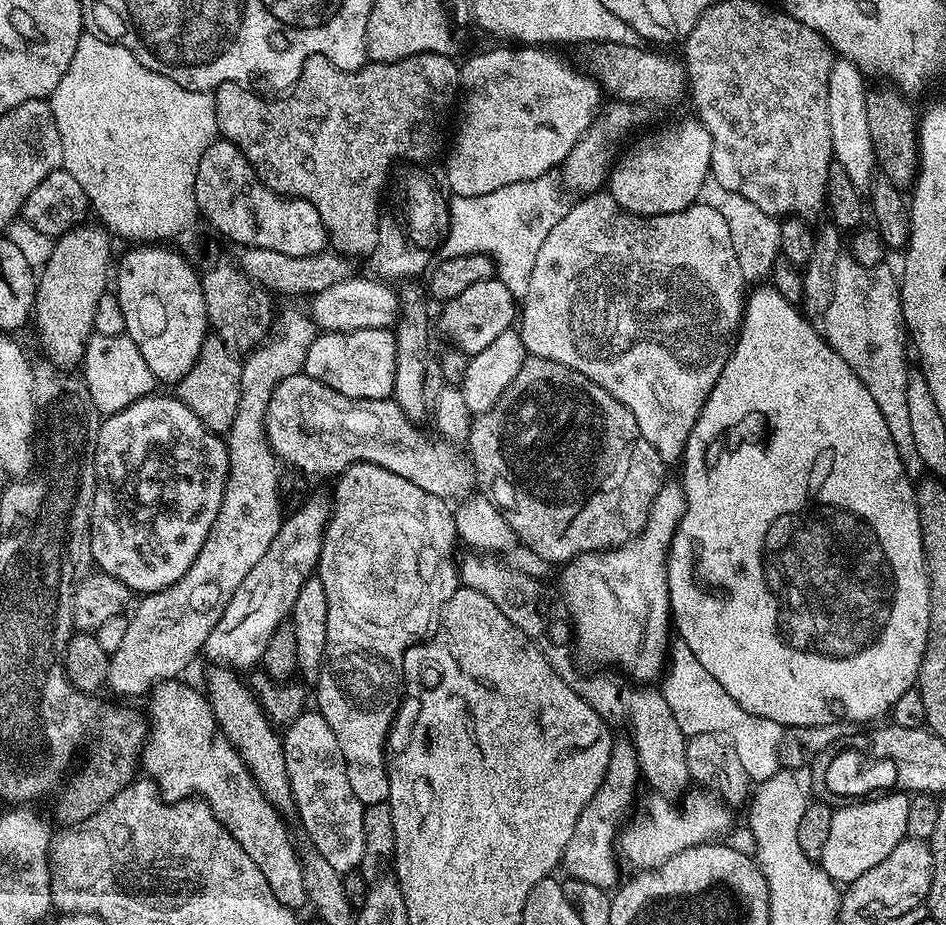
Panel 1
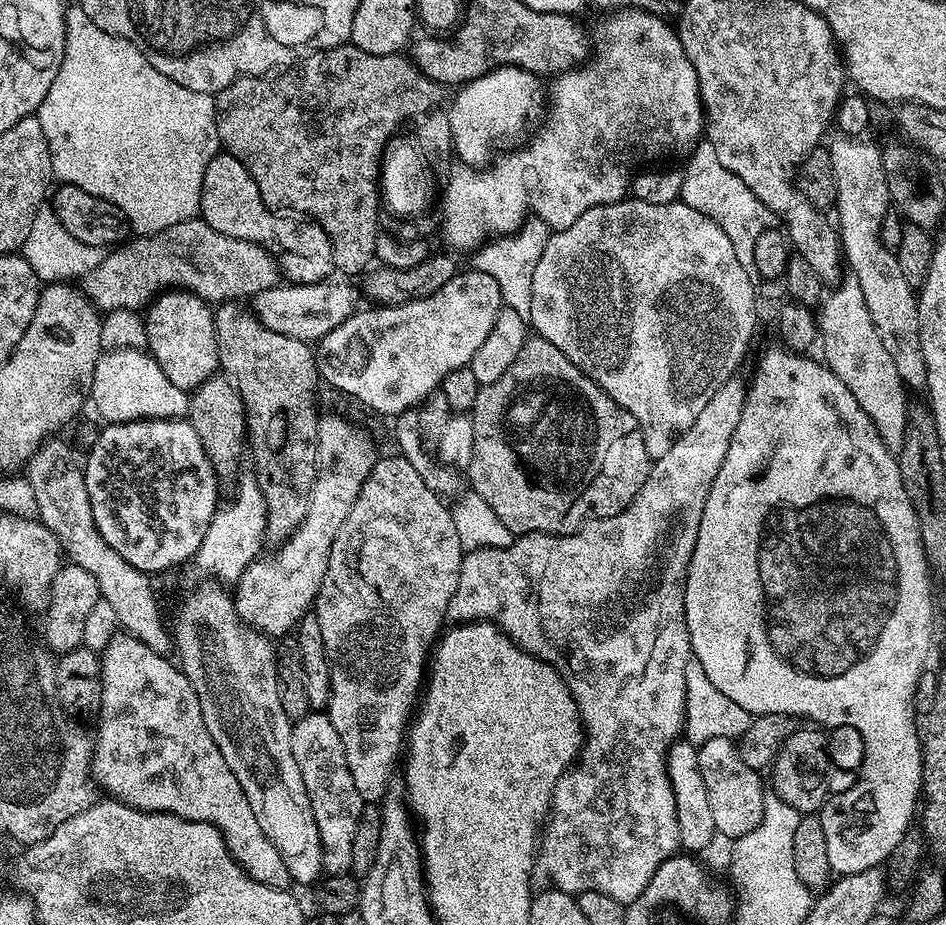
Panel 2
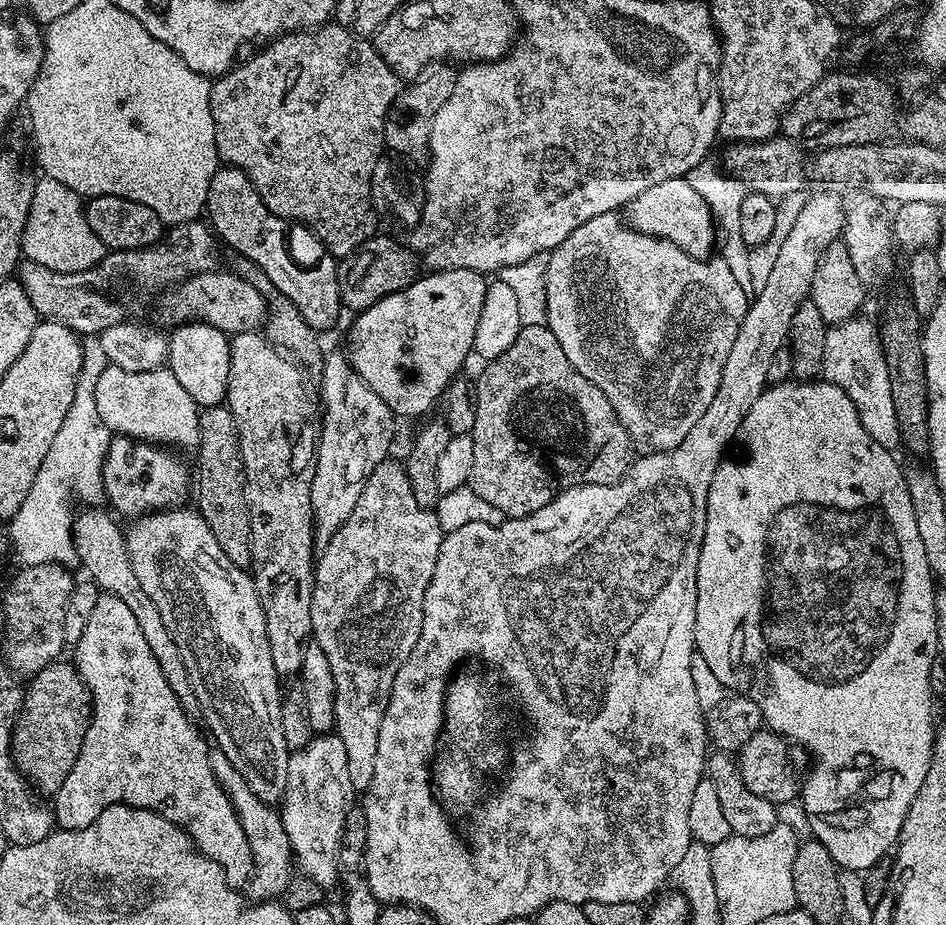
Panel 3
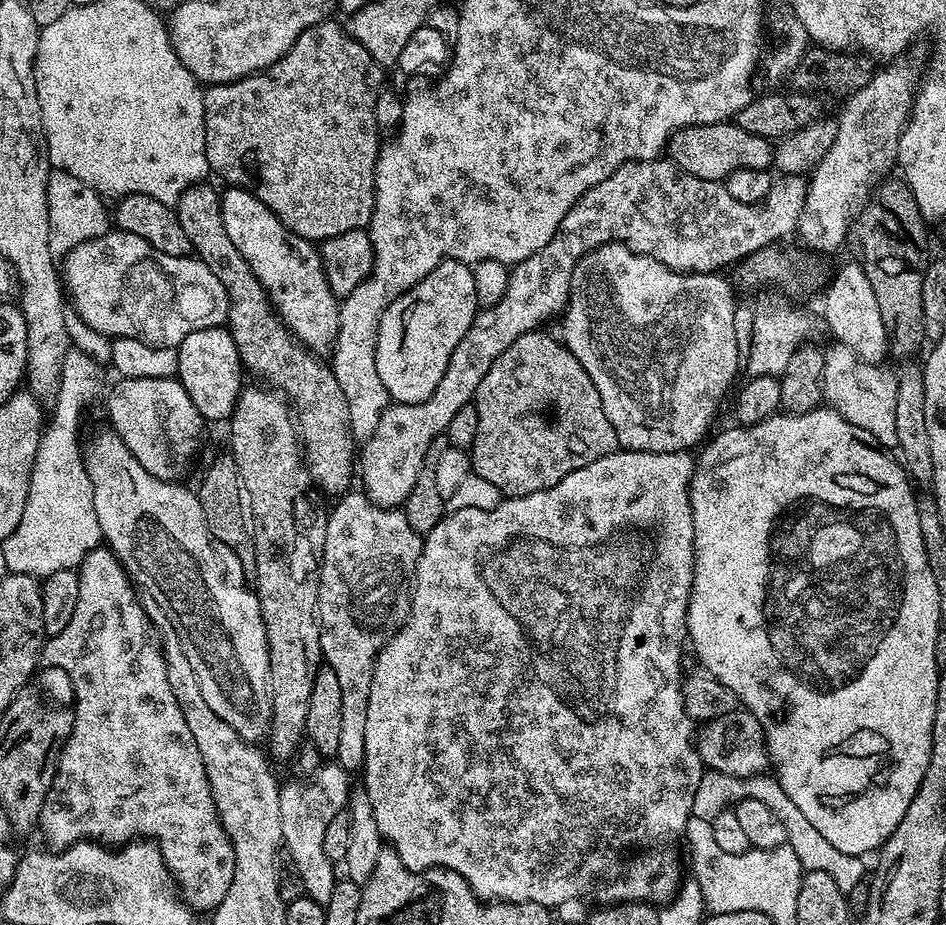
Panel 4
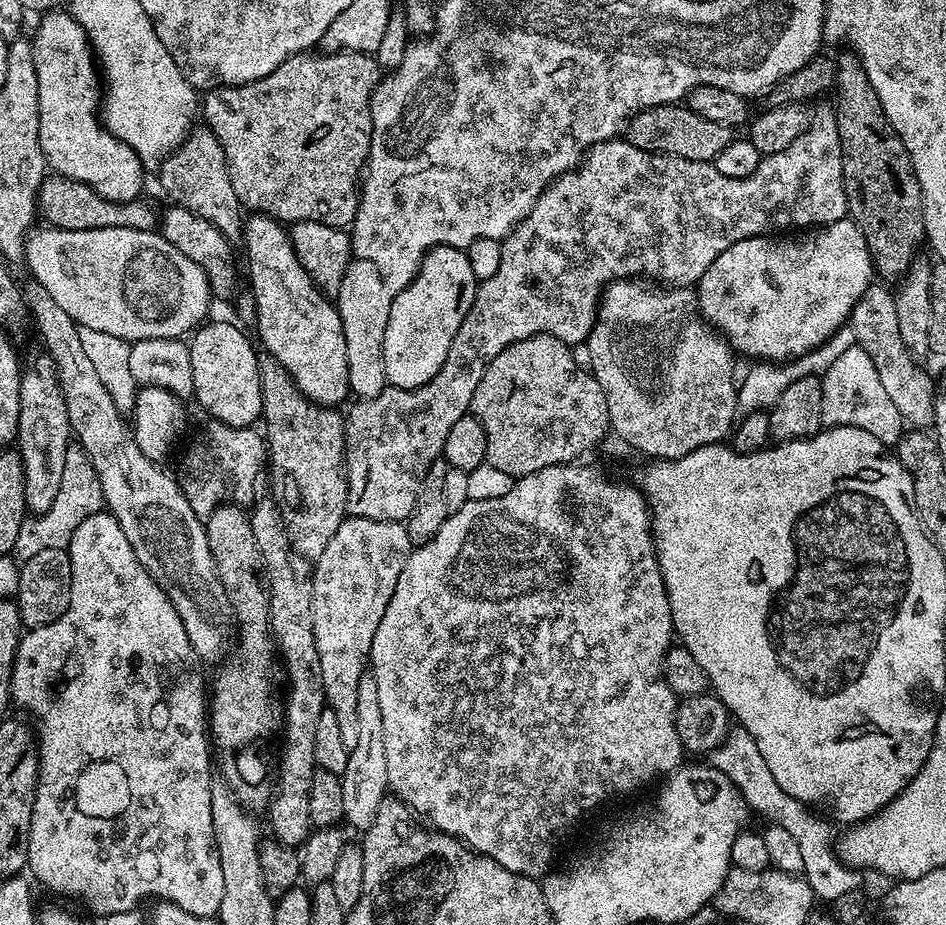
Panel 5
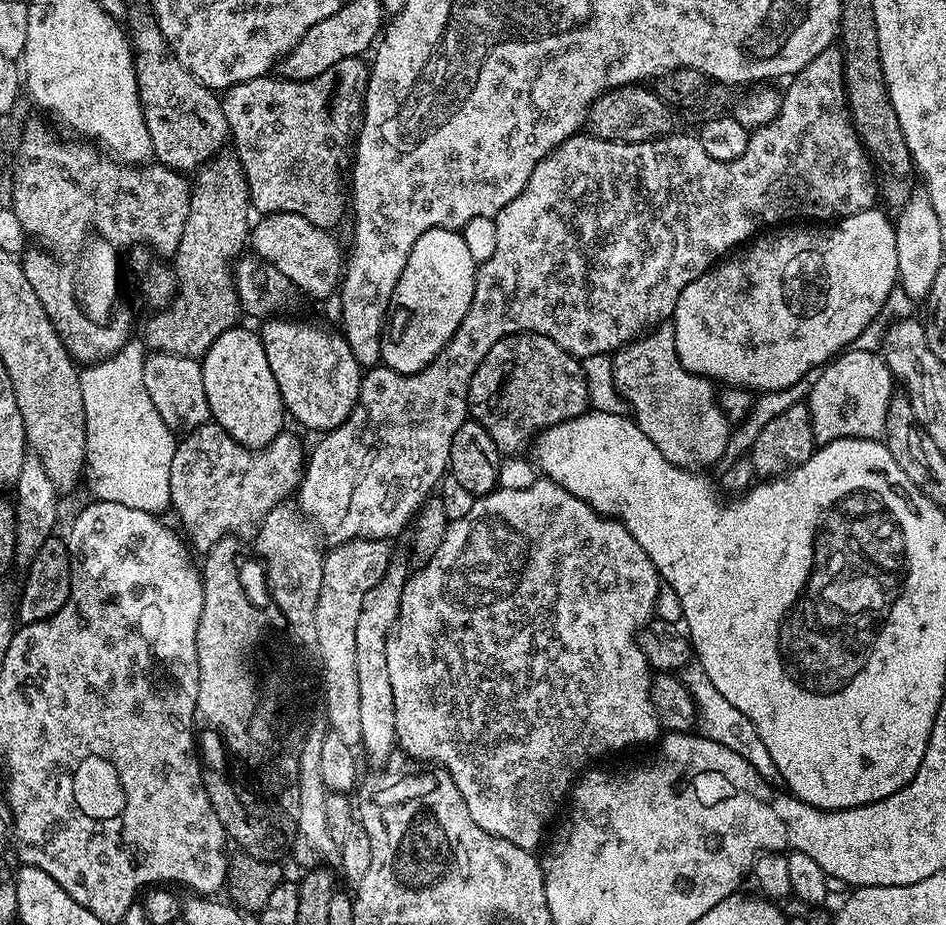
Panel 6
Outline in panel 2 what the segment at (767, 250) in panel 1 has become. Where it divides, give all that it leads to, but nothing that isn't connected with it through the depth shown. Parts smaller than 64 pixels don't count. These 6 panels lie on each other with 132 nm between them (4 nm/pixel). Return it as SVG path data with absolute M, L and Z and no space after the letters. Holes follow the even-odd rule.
M702 138L692 148L687 157L688 164L683 167L682 190L680 191L681 203L706 214L720 229L726 233L730 242L734 243L734 250L738 253L738 260L745 273L749 275L752 283L759 281L757 267L754 265L753 246L758 234L773 227L776 222L775 213L772 213L761 202L756 194L736 174L732 174L718 159L714 144L707 138Z

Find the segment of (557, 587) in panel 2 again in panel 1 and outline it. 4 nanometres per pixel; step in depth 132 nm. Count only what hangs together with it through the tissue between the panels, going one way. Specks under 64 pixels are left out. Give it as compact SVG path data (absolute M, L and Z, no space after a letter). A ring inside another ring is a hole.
M672 482L664 483L658 490L658 494L654 498L654 502L650 506L650 514L643 532L639 532L632 540L619 544L616 548L605 548L603 552L588 552L584 556L577 556L574 560L569 560L567 564L559 569L560 572L560 588L565 592L564 600L572 607L572 624L576 627L576 644L582 651L588 652L597 644L598 647L604 648L604 660L608 664L617 664L622 671L628 676L633 676L636 682L652 682L652 680L661 675L665 671L666 661L670 656L670 639L668 640L668 628L670 632L670 621L672 618L672 603L670 602L670 594L668 593L668 551L672 545L674 534L678 530L678 526L682 522L682 514L684 513L684 485L683 483ZM617 739L612 745L610 766L606 770L602 786L598 786L594 798L590 798L590 802L582 810L582 814L574 826L574 834L570 838L570 842L564 851L562 868L563 871L568 871L567 875L571 877L571 879L581 880L582 882L591 882L594 886L607 888L609 890L617 887L616 854L618 856L618 833L622 828L620 823L623 822L624 815L631 810L632 803L636 800L636 787L641 787L641 784L642 777L640 775L640 762L636 757L635 747L633 747L627 739L625 739L625 741Z

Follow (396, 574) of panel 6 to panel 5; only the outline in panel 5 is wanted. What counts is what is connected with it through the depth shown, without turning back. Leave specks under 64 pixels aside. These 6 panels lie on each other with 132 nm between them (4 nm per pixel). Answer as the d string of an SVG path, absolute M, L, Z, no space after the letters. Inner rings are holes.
M366 674L358 682L358 742L348 750L342 782L344 820L359 830L367 830L377 819L384 792L389 791L386 774L386 734L382 734L382 706L378 706L378 682Z

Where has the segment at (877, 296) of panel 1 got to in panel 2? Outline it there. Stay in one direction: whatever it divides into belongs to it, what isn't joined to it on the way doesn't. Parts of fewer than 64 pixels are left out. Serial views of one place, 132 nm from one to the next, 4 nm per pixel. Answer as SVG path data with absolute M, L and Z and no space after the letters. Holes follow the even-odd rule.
M845 275L823 297L818 308L818 344L819 347L824 347L823 363L827 364L835 376L842 378L846 390L850 390L858 406L866 410L886 450L890 450L892 456L899 457L902 442L906 442L909 393L902 378L898 378L898 370L890 359L890 354L878 338L878 330L874 330L870 310L866 310L866 298L862 296L862 286L858 284L856 276Z

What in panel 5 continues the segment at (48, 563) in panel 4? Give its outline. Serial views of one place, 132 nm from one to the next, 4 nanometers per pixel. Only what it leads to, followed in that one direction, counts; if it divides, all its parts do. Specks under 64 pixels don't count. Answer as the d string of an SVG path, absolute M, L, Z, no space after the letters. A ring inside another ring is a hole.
M70 446L66 450L66 463L62 469L62 487L58 489L58 492L57 511L75 512L77 516L73 520L60 518L54 508L46 510L42 514L29 515L25 519L22 530L18 530L18 542L14 549L17 561L23 562L34 558L34 554L39 554L42 550L65 547L72 539L76 527L82 526L82 522L86 522L86 518L90 518L105 507L100 479L83 448Z

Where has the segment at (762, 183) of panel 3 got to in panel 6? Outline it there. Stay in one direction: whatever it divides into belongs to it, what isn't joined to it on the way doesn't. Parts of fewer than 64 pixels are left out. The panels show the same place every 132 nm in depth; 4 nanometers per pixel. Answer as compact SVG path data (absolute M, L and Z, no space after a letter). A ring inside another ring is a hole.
M639 83L627 84L621 88L612 88L592 103L588 110L586 132L610 142L637 144L647 140L658 140L673 131L673 109L651 87Z

